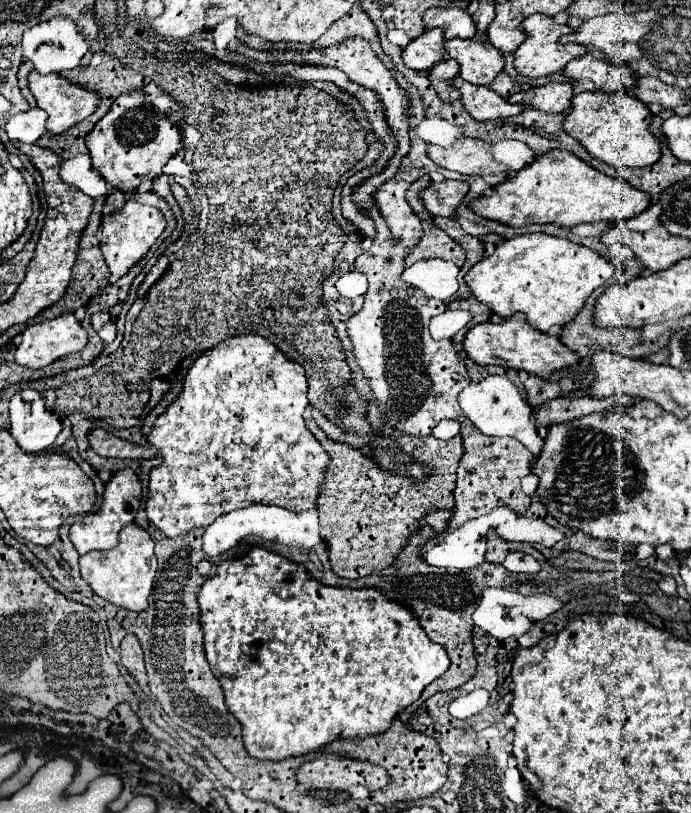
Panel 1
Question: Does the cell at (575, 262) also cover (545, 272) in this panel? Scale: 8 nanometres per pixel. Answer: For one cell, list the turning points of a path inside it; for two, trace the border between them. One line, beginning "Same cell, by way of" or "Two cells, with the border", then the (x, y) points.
Same cell, by way of (559, 266)

